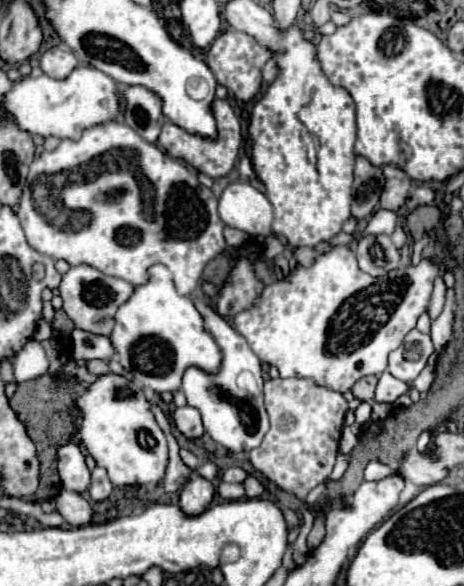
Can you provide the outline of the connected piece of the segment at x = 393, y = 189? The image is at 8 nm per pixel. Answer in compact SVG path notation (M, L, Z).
M386 165L382 171L386 177L386 185L380 195L380 205L382 205L382 209L398 211L408 197L408 189L410 189L412 181L404 171L400 171L394 165Z

